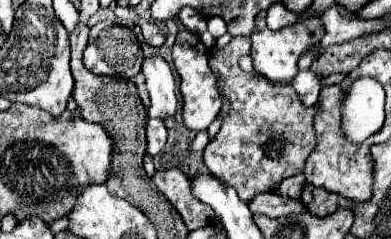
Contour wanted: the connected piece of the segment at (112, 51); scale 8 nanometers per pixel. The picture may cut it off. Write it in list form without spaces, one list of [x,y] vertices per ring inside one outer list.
[[[97,22],[89,32],[89,46],[83,52],[83,64],[93,74],[129,78],[141,70],[143,52],[131,28]]]

